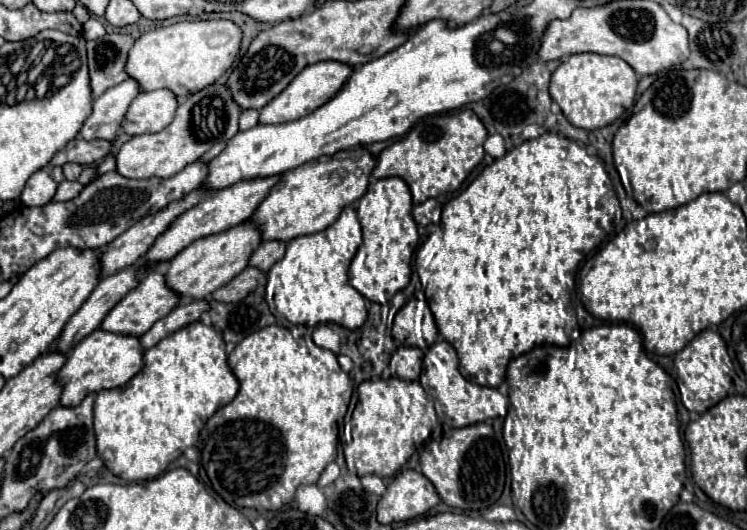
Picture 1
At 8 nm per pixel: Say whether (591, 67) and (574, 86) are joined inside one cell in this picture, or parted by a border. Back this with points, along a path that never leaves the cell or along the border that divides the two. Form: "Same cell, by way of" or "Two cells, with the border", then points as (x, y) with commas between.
Same cell, by way of (582, 77)

